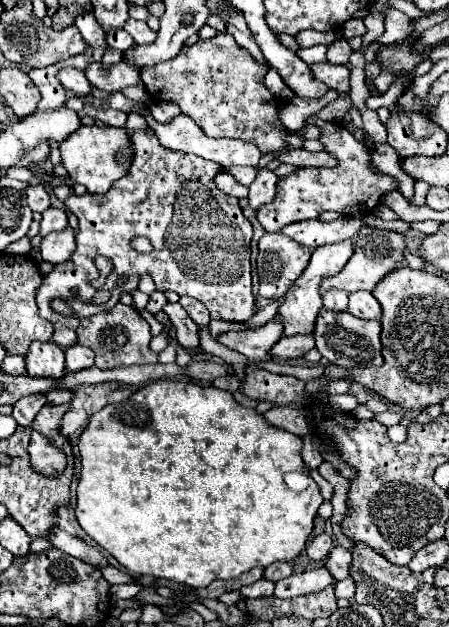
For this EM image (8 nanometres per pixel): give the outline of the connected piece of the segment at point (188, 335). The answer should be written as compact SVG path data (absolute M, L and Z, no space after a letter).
M165 303L163 311L169 315L173 327L177 329L177 341L187 349L199 347L199 335L197 335L197 323L185 313L185 309L179 303Z

